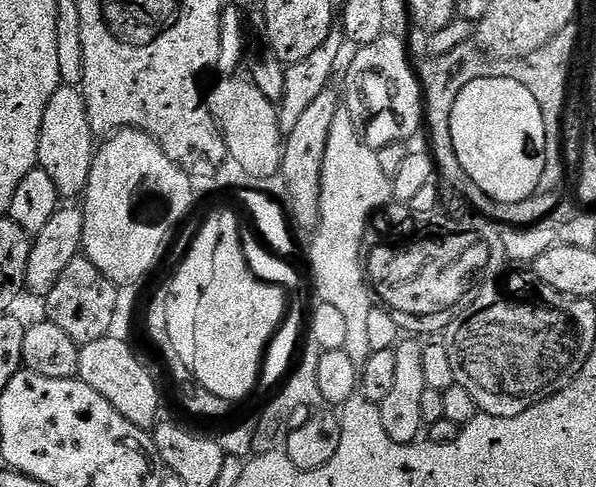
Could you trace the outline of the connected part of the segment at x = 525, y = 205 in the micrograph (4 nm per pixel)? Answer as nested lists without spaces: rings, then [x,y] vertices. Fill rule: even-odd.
[[[462,44],[448,54],[430,55],[427,59],[419,61],[418,79],[422,89],[422,116],[426,121],[426,132],[428,128],[430,153],[435,161],[435,171],[440,176],[444,175],[484,215],[481,217],[492,222],[499,222],[504,226],[536,226],[547,221],[549,219],[547,216],[560,204],[560,187],[564,184],[566,156],[554,156],[556,154],[554,150],[560,149],[562,144],[550,144],[550,152],[546,152],[546,170],[542,170],[542,182],[536,187],[534,194],[522,202],[513,204],[499,204],[497,200],[490,199],[486,193],[478,190],[478,186],[474,186],[472,179],[462,170],[462,162],[458,162],[458,154],[454,154],[454,148],[440,148],[440,136],[448,136],[450,114],[454,114],[452,96],[462,94],[462,90],[466,90],[466,86],[470,86],[472,76],[482,78],[488,59],[489,57],[479,47],[472,52],[464,52],[464,44]],[[468,56],[472,56],[472,60],[476,60],[476,64],[468,64]]]

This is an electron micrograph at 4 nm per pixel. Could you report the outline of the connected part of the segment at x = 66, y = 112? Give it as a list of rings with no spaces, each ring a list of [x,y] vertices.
[[[61,86],[54,94],[54,98],[50,98],[50,106],[46,106],[46,114],[42,114],[42,130],[38,138],[36,155],[39,167],[44,168],[46,174],[50,174],[61,198],[83,197],[97,147],[81,89],[76,86]]]

